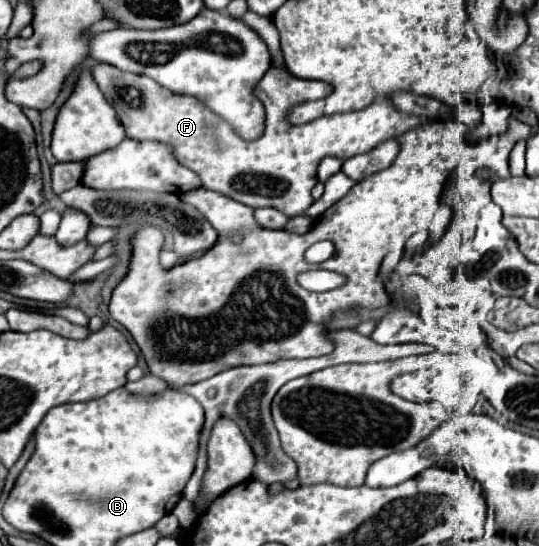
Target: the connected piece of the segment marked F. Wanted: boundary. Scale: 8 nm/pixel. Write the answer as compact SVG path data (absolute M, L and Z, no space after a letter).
M95 64L93 76L103 96L115 108L127 136L135 140L161 140L171 144L177 160L199 174L203 188L227 194L251 208L277 208L289 218L301 214L313 204L311 190L317 184L317 166L321 158L335 156L345 160L349 156L369 152L379 142L397 138L423 122L431 122L431 118L397 110L391 98L377 98L369 108L293 126L287 120L287 112L307 100L319 100L319 82L295 78L287 70L271 66L269 74L265 74L253 90L265 106L265 134L259 140L245 142L221 116L213 114L207 106L201 106L197 98L171 94L153 78L123 72L111 64Z

